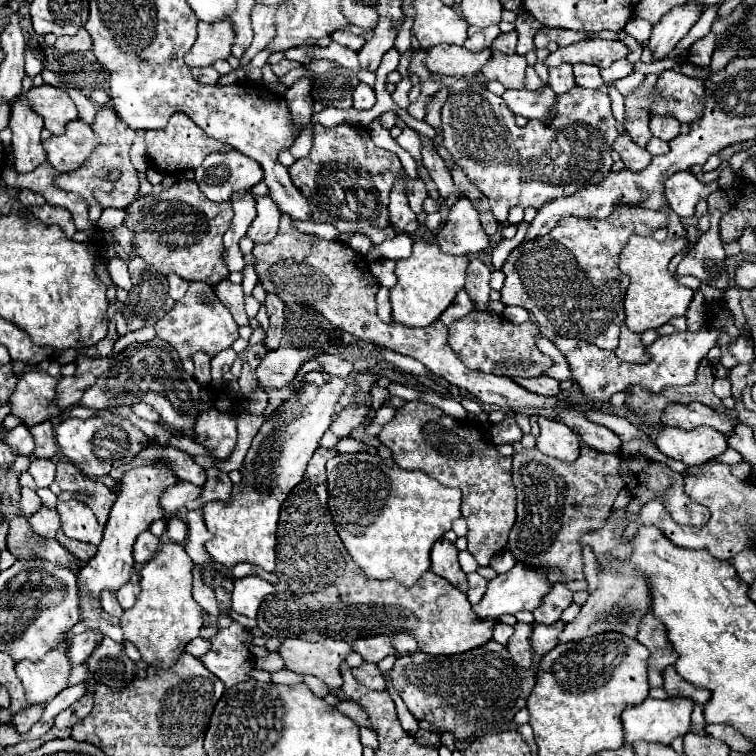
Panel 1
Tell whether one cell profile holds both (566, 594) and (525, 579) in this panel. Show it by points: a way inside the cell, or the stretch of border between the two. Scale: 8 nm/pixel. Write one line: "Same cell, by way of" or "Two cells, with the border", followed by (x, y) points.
Two cells, with the border (533, 612), (534, 609), (537, 609), (540, 606), (542, 599), (551, 591), (551, 588), (555, 585), (555, 583)

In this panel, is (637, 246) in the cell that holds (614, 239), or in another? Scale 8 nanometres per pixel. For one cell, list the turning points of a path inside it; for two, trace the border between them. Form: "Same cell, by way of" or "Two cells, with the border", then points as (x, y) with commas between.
Two cells, with the border (625, 324), (624, 299), (628, 290), (629, 277), (620, 271), (618, 259), (621, 250), (632, 235), (652, 236)

